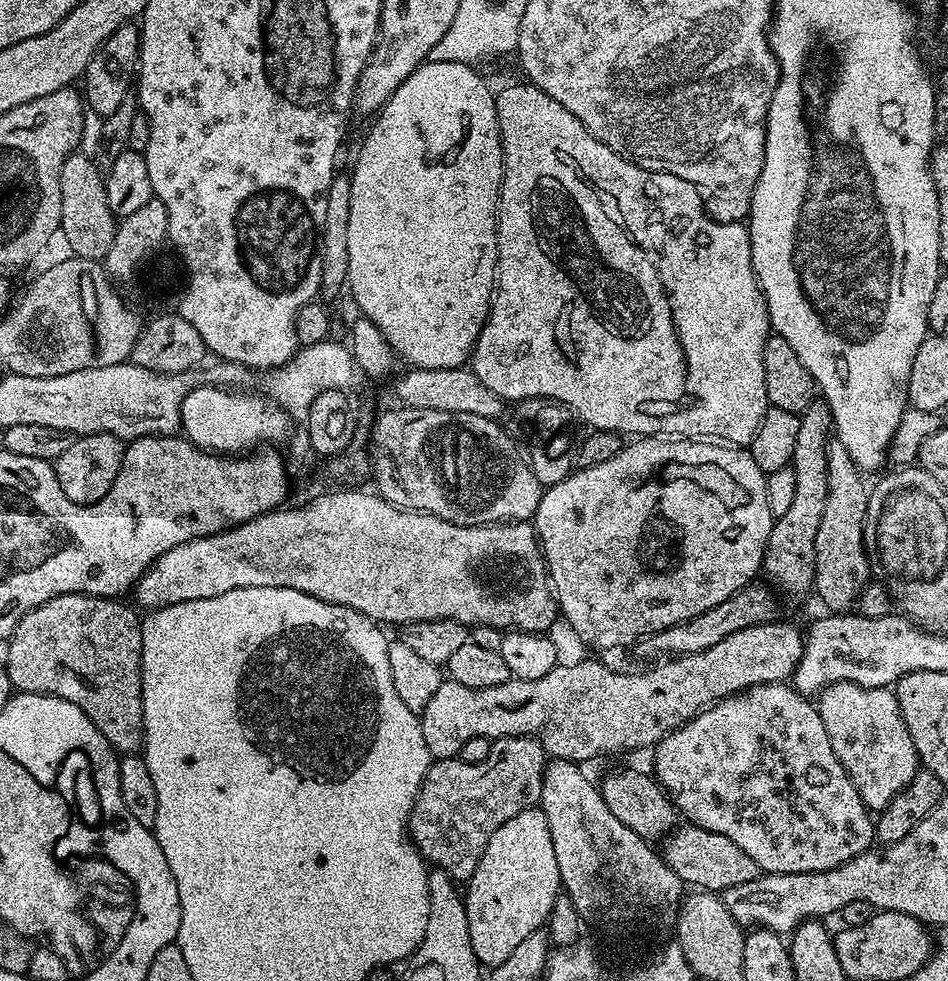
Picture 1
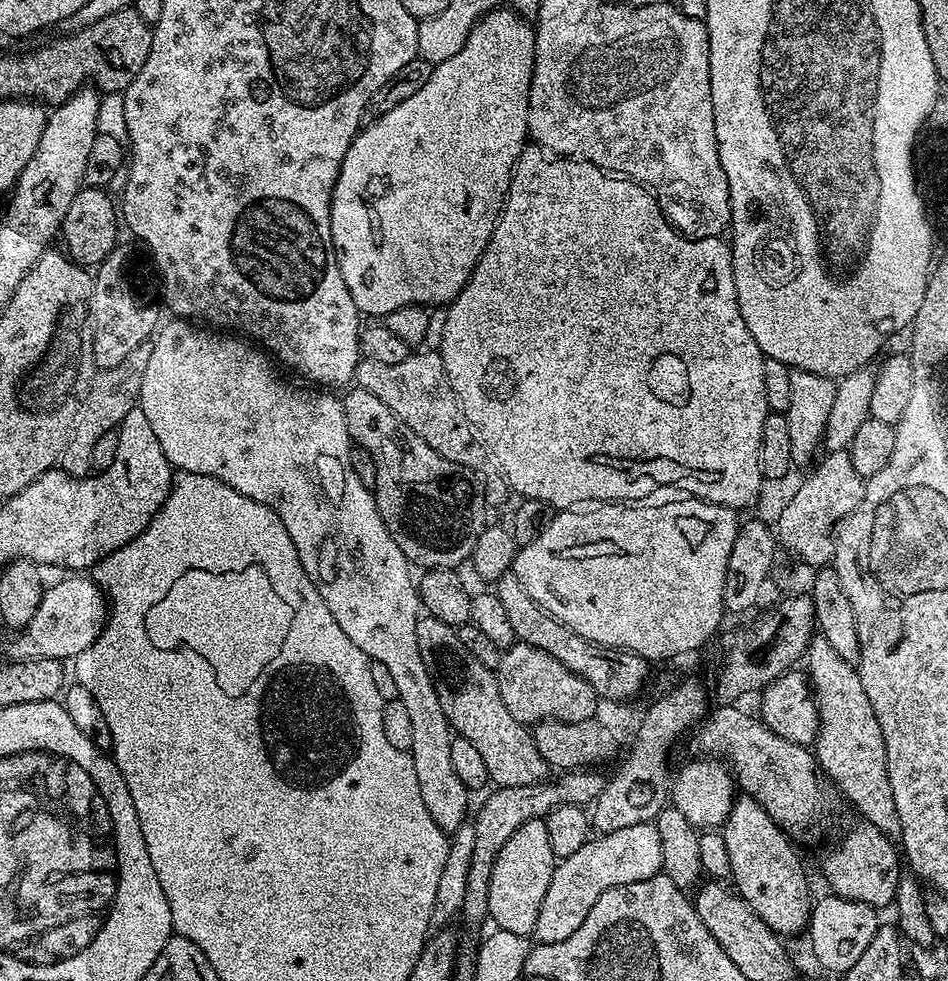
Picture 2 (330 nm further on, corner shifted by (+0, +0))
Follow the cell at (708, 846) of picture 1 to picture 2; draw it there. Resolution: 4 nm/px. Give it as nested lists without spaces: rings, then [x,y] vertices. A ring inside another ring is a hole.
[[[424,614],[416,623],[418,630],[418,654],[430,670],[434,690],[438,690],[438,702],[442,702],[442,714],[446,714],[448,725],[455,735],[471,742],[484,759],[489,781],[496,788],[510,786],[530,786],[532,783],[547,781],[550,769],[538,754],[531,731],[506,710],[502,694],[498,690],[496,673],[482,666],[458,638],[456,629],[438,618]]]

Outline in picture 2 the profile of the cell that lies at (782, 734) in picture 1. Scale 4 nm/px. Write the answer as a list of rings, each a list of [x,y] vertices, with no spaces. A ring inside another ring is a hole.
[[[867,822],[857,823],[857,828],[852,828],[844,836],[840,848],[836,848],[824,860],[824,880],[829,884],[831,891],[835,895],[869,904],[872,908],[883,910],[884,907],[891,905],[896,899],[898,882],[902,871],[902,856],[898,851],[897,845],[893,841],[887,840],[874,825]]]

